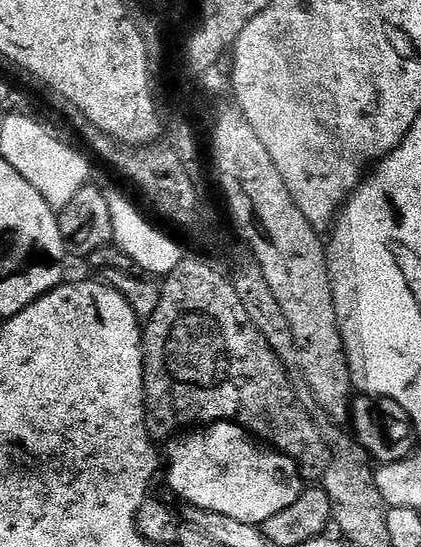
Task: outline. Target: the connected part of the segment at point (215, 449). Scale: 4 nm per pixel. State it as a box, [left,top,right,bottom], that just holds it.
[169,422,303,526]

